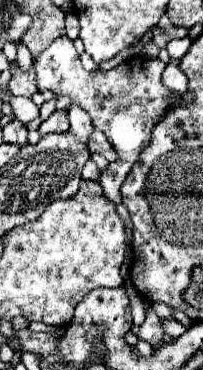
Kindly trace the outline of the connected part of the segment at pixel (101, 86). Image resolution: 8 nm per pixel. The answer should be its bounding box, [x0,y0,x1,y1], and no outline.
[35,35,179,205]

